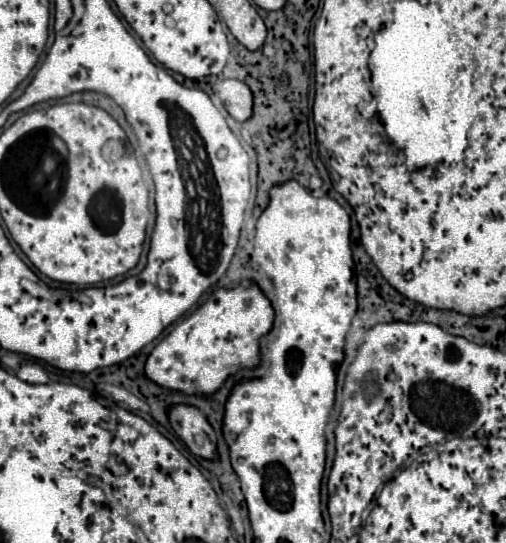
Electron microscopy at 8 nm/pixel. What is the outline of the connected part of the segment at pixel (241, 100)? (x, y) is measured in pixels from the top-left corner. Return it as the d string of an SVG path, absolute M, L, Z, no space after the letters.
M222 80L214 86L214 92L224 102L226 112L238 122L246 122L252 116L252 92L240 80Z

